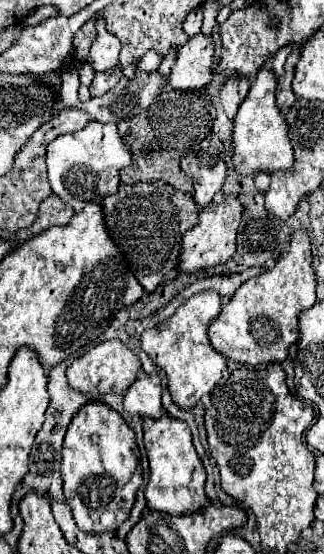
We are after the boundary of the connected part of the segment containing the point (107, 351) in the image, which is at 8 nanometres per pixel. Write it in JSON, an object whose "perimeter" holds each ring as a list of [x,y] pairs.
{"perimeter":[[[111,339],[111,341],[103,341],[103,343],[95,345],[85,355],[75,359],[67,367],[67,379],[75,391],[83,391],[83,393],[95,393],[95,391],[99,391],[99,393],[125,393],[131,387],[131,383],[137,379],[139,371],[141,371],[139,357],[125,343]]]}

